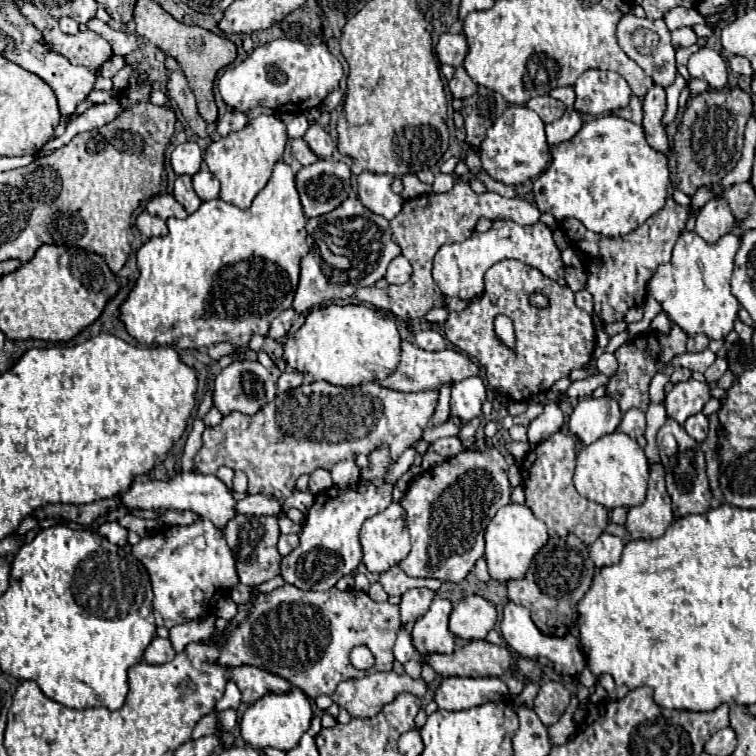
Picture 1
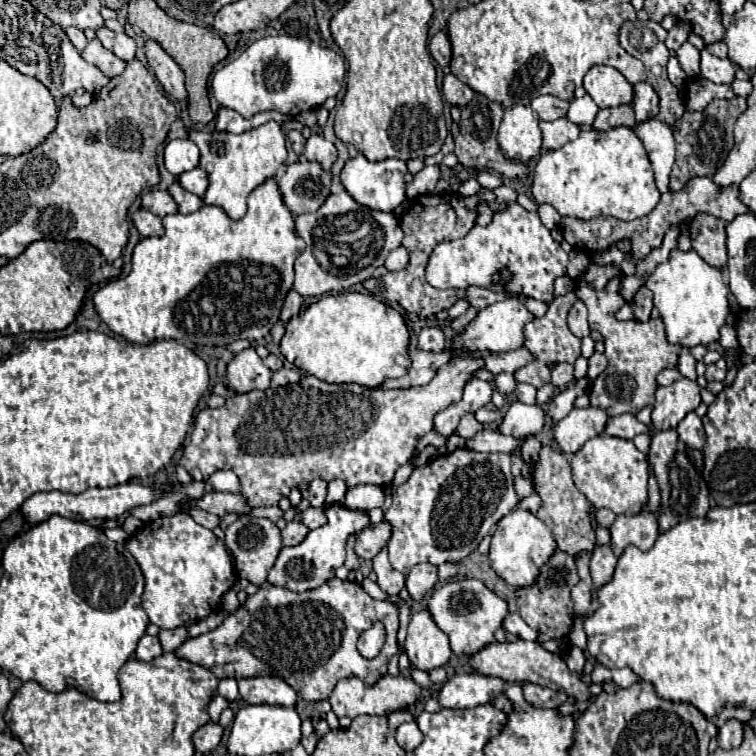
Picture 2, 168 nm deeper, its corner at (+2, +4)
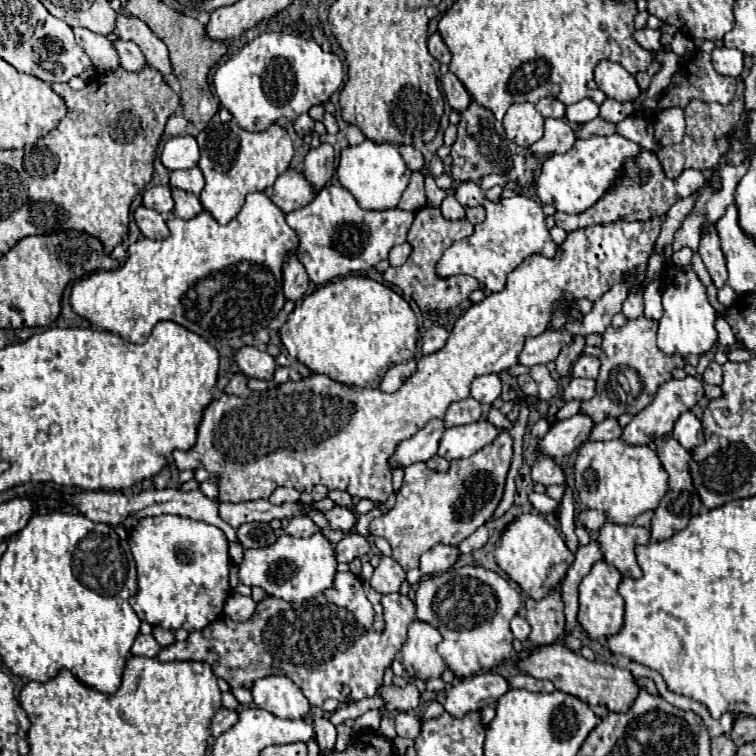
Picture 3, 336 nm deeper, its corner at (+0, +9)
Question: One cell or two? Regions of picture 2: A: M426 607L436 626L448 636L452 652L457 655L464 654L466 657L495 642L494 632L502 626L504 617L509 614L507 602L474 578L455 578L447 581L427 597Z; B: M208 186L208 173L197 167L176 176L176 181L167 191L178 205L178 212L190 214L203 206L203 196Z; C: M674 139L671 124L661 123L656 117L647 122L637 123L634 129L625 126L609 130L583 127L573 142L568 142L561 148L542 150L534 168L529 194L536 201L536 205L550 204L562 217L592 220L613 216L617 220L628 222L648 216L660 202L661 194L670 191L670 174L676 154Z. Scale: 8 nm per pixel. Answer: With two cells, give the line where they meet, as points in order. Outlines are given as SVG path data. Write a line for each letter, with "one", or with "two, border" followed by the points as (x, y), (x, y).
A: one
B: two, border (176, 179), (185, 189), (195, 193), (202, 199)
C: two, border (634, 129), (647, 153), (654, 171), (655, 185), (661, 193)

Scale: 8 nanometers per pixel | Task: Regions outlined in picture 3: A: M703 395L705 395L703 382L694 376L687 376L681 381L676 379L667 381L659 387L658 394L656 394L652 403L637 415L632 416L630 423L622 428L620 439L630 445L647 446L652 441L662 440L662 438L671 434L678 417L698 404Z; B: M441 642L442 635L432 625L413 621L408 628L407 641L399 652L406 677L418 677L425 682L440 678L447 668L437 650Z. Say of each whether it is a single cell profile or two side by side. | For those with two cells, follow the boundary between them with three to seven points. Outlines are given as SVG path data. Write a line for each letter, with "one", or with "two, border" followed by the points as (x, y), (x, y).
A: one
B: one

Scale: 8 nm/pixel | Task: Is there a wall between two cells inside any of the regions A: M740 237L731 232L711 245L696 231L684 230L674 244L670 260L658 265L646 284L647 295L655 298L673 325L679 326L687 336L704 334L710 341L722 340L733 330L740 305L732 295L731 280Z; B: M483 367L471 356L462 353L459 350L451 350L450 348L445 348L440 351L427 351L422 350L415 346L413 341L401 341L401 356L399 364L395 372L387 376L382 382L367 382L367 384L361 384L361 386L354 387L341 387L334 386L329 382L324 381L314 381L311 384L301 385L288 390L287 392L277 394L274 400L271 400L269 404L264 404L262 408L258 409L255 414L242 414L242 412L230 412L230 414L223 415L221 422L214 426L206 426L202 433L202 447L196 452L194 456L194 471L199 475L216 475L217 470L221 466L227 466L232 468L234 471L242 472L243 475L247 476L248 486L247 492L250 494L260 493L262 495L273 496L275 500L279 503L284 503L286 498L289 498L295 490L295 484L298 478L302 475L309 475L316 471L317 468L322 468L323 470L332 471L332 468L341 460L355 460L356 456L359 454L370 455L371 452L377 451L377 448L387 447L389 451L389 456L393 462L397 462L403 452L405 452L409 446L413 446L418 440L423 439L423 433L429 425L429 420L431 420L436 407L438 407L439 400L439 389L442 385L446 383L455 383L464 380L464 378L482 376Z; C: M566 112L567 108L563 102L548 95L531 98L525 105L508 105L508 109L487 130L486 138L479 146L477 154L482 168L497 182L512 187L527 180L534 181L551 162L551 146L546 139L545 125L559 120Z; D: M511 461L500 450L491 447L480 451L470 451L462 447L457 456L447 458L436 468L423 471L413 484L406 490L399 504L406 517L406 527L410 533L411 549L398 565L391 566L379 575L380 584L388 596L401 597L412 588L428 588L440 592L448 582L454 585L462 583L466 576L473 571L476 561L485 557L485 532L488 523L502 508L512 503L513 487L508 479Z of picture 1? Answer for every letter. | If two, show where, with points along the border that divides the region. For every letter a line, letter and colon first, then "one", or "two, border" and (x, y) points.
A: one
B: two, border (378, 383), (390, 389), (406, 392), (422, 391), (431, 388), (438, 389)
C: two, border (525, 104), (535, 113), (545, 124)
D: two, border (397, 566), (408, 575), (437, 577), (445, 584)

